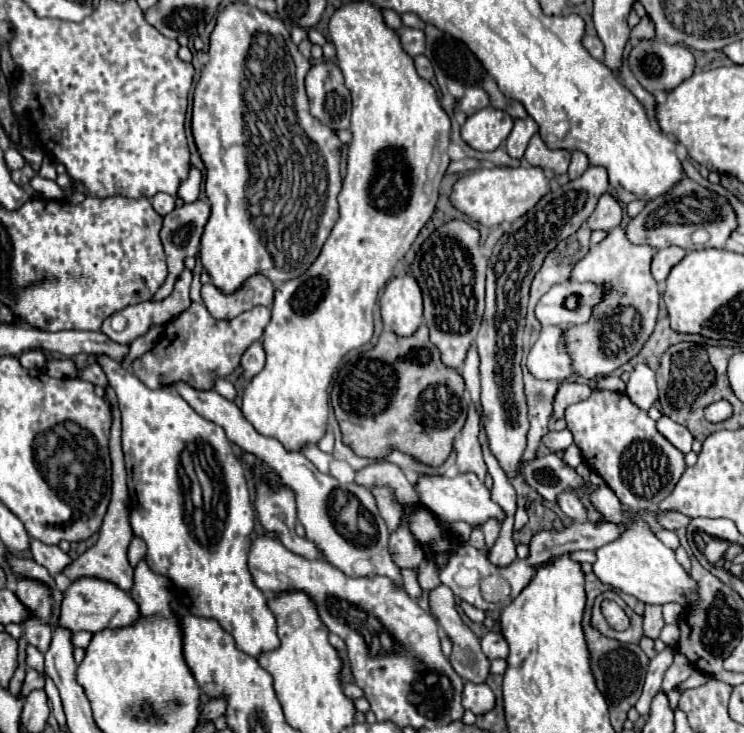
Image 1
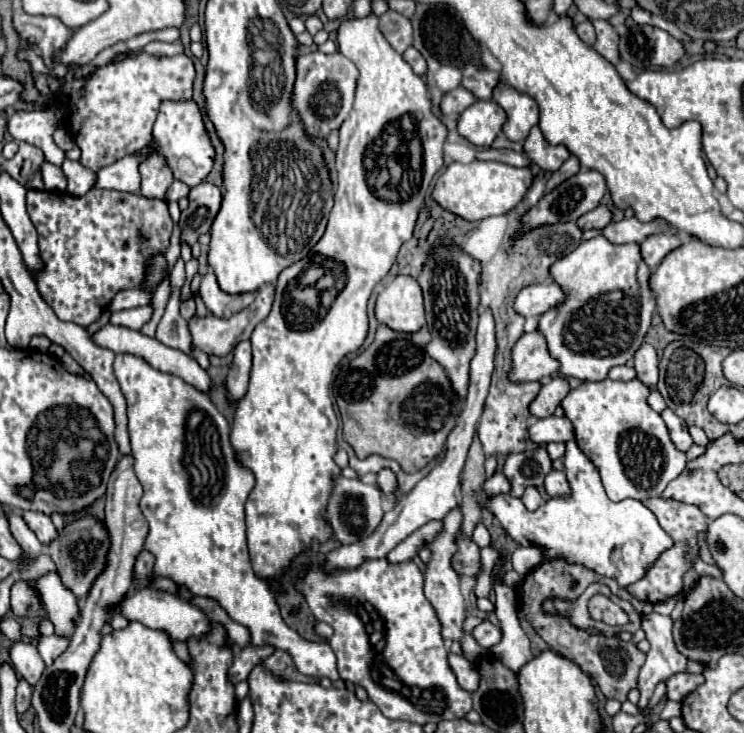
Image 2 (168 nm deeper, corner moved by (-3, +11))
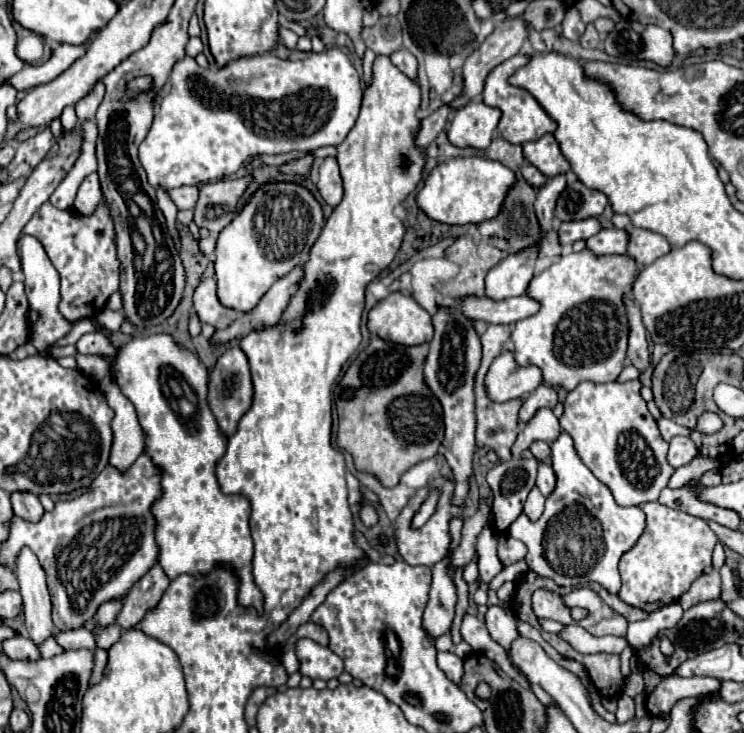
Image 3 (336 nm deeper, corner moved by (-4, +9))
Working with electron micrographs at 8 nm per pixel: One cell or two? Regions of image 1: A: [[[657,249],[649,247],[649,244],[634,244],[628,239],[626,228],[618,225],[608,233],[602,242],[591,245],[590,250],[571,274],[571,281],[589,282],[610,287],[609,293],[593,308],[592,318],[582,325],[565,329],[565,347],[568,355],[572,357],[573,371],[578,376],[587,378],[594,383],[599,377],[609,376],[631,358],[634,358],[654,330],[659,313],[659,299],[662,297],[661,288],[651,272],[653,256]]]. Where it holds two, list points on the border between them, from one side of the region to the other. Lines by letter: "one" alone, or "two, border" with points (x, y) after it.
A: one

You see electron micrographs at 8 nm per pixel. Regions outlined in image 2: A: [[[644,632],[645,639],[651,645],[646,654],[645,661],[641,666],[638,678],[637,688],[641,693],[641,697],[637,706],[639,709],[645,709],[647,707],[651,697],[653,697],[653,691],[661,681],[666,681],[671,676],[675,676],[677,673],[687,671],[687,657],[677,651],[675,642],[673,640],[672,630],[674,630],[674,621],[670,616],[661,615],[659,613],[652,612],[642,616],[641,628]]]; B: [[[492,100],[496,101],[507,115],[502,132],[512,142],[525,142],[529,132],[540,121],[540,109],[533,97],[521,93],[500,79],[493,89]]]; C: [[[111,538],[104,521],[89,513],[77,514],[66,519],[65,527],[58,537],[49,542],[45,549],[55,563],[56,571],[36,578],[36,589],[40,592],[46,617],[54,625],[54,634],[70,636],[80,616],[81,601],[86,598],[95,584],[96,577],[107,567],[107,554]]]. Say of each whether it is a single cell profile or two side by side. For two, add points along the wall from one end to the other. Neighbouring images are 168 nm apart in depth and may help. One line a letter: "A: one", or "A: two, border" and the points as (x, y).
A: one
B: one
C: two, border (56, 571), (61, 582), (79, 602)

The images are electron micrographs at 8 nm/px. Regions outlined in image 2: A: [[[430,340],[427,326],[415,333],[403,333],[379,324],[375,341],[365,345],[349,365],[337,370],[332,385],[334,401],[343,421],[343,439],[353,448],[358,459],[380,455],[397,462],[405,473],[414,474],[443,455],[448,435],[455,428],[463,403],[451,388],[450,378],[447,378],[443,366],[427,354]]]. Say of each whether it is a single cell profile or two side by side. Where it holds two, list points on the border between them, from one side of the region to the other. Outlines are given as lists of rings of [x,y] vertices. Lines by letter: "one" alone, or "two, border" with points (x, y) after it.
A: one

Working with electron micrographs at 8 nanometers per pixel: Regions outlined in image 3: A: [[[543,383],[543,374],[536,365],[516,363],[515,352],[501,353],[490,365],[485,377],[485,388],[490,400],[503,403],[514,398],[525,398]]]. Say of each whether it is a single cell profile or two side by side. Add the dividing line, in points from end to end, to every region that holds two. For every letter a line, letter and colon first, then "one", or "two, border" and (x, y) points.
A: one

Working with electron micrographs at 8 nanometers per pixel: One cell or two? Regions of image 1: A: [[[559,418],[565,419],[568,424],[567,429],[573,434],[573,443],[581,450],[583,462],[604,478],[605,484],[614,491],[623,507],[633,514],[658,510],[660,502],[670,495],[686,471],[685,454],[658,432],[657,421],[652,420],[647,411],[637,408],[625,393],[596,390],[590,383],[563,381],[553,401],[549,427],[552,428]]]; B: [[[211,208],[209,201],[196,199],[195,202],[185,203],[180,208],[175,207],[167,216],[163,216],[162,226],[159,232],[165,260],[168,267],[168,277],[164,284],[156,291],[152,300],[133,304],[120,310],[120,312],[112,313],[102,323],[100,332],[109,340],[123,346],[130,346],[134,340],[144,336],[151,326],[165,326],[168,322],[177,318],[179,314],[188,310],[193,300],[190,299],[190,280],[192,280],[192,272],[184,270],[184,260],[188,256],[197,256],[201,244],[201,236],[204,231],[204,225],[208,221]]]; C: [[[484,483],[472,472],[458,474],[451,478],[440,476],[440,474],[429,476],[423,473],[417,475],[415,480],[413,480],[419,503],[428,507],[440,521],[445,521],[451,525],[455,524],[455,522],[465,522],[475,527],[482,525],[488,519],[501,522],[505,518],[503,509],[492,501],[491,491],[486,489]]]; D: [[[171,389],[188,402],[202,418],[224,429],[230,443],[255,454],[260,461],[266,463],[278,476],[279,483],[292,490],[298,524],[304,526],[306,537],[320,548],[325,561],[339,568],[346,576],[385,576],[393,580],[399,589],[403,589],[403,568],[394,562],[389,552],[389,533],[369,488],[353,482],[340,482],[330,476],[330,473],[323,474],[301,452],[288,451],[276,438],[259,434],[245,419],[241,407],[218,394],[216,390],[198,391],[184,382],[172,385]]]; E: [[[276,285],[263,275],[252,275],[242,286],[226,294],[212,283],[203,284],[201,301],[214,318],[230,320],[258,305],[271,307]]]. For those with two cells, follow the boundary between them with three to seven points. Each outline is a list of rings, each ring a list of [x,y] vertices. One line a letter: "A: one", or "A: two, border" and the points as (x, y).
A: two, border (594, 388), (586, 399), (576, 401), (565, 411), (565, 418)
B: two, border (183, 269), (176, 276), (169, 294), (161, 299), (152, 300)
C: one
D: one
E: one

